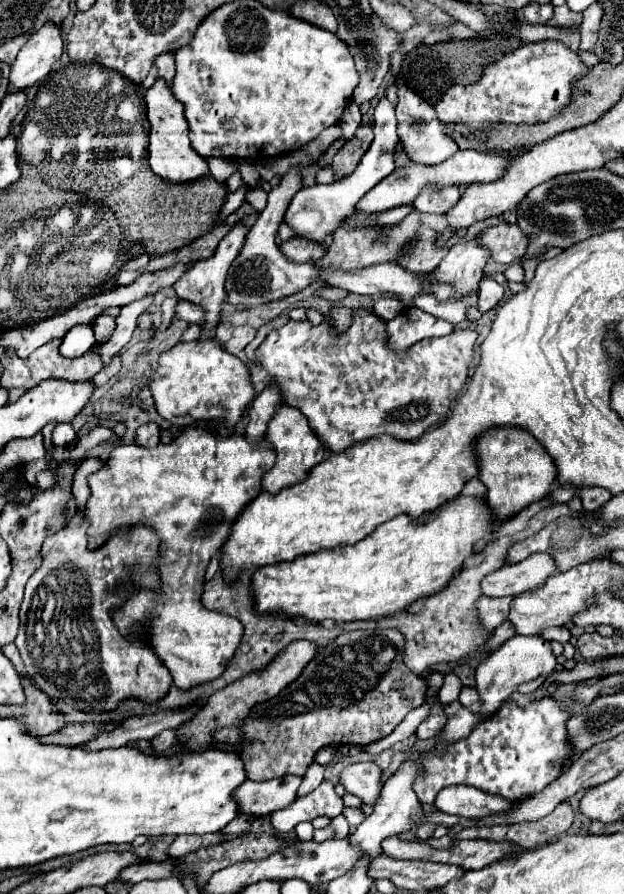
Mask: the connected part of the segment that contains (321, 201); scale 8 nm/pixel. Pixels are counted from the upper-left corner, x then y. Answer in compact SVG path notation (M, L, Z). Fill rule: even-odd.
M381 99L373 111L373 143L371 143L369 151L363 155L357 169L341 181L335 181L331 185L313 185L313 187L301 189L293 197L293 201L285 213L285 223L297 231L297 237L323 241L327 235L331 235L337 227L343 225L343 221L349 213L355 211L355 203L365 195L365 191L373 189L381 179L385 179L389 173L393 173L395 153L399 147L395 129L397 129L395 107L387 99Z

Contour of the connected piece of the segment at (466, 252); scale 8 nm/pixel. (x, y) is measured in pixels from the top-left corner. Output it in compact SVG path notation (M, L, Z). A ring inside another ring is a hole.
M467 239L449 249L449 253L433 269L433 275L437 275L437 279L445 279L445 283L453 283L453 287L457 287L457 295L453 295L451 301L459 301L469 293L477 293L483 277L481 269L485 267L487 259L489 251L475 239Z

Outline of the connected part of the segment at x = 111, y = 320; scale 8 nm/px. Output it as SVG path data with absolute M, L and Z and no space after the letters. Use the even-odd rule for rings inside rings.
M101 315L101 317L93 323L93 331L95 331L97 343L109 341L111 333L115 331L115 327L117 327L117 319L115 319L115 317L111 317L111 315Z

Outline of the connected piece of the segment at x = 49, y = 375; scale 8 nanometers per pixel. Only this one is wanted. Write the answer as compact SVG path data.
M53 339L49 343L45 343L43 347L39 347L37 351L31 353L31 357L27 359L19 359L15 353L5 353L1 355L1 365L3 365L3 373L1 373L1 385L5 389L11 387L35 387L45 379L65 379L65 381L89 381L97 371L101 371L101 361L95 353L87 351L85 355L77 357L77 359L67 359L59 353L59 345L61 339Z

